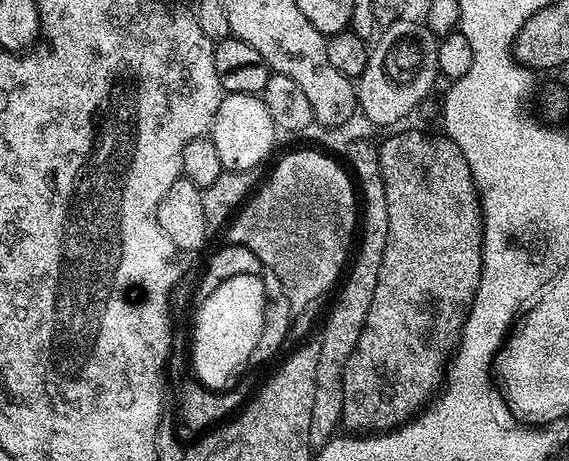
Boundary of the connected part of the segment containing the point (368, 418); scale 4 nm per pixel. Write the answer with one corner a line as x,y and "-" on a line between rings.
412,129
409,133
396,133
378,145
382,183
386,183
388,230
386,247
382,251
382,265
378,267
378,287
374,287
374,299
368,308
366,323
356,340
356,345
352,348
348,364
344,367
344,402
341,418
343,428
345,425
348,428
345,430
348,431
387,431
397,428
404,422
412,420
437,396
438,390
446,380
446,362
453,356
464,328
464,321
468,317
468,312
472,310
472,300
476,298
482,271
480,250
484,248
484,219
480,211
480,195
462,151
458,151
458,147
447,135
437,133
423,133
420,129

